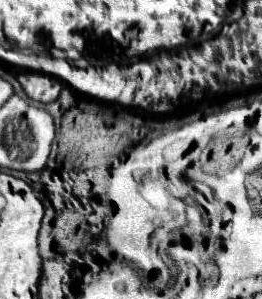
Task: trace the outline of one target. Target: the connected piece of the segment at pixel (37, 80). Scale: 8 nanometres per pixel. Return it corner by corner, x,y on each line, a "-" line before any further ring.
26,71
26,73
18,75
18,81
20,81
24,93
30,99
40,101
40,103
56,101
58,95
60,95
60,89
62,89
62,83
58,79
54,79
50,75
44,75
44,73

